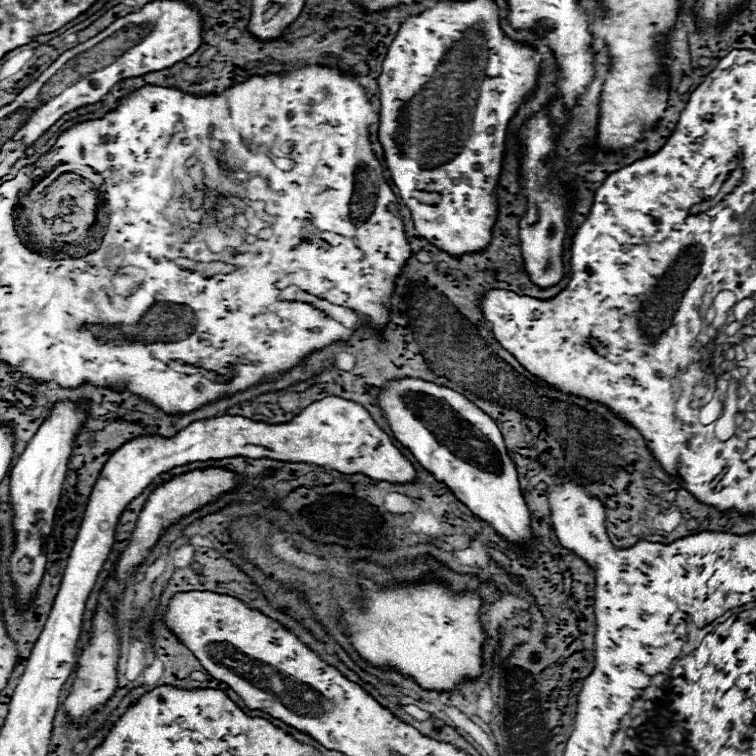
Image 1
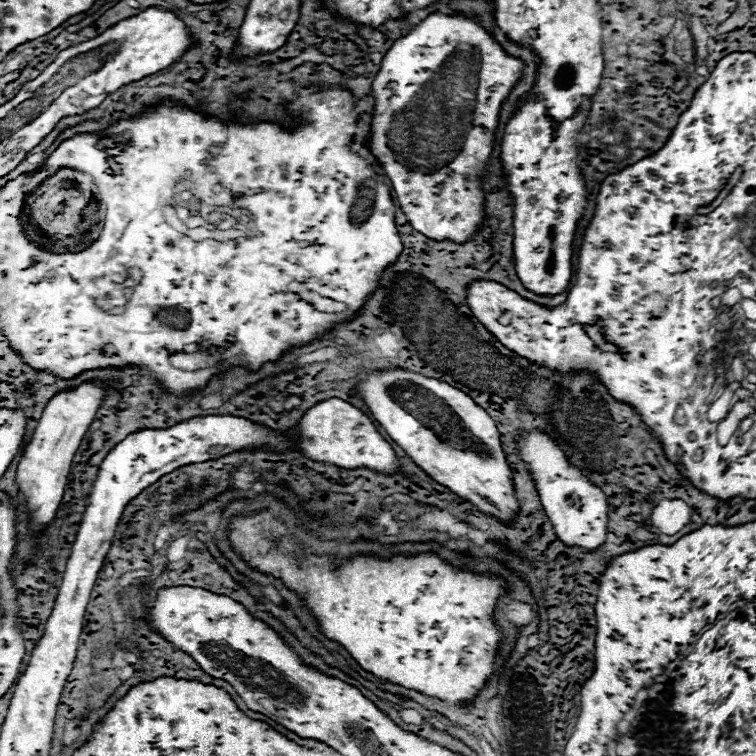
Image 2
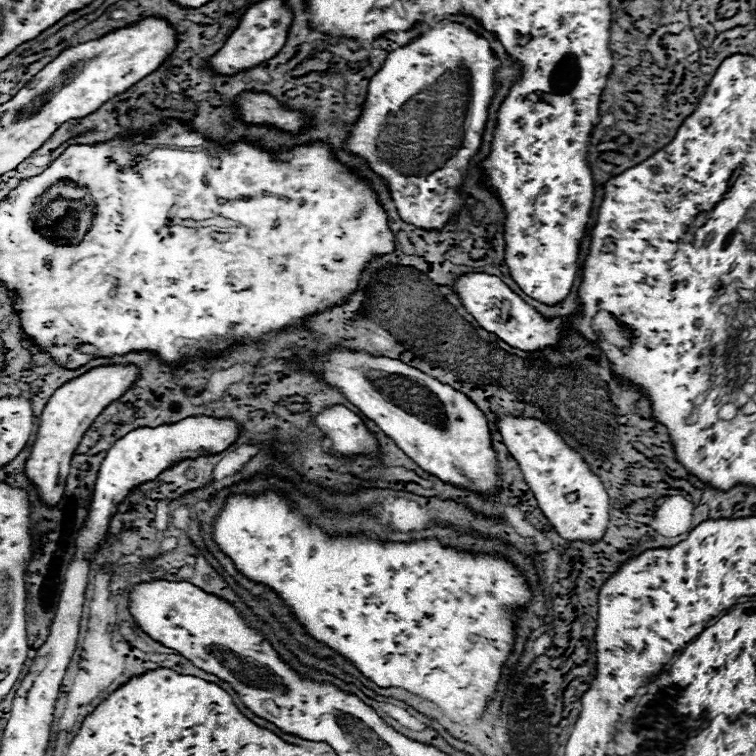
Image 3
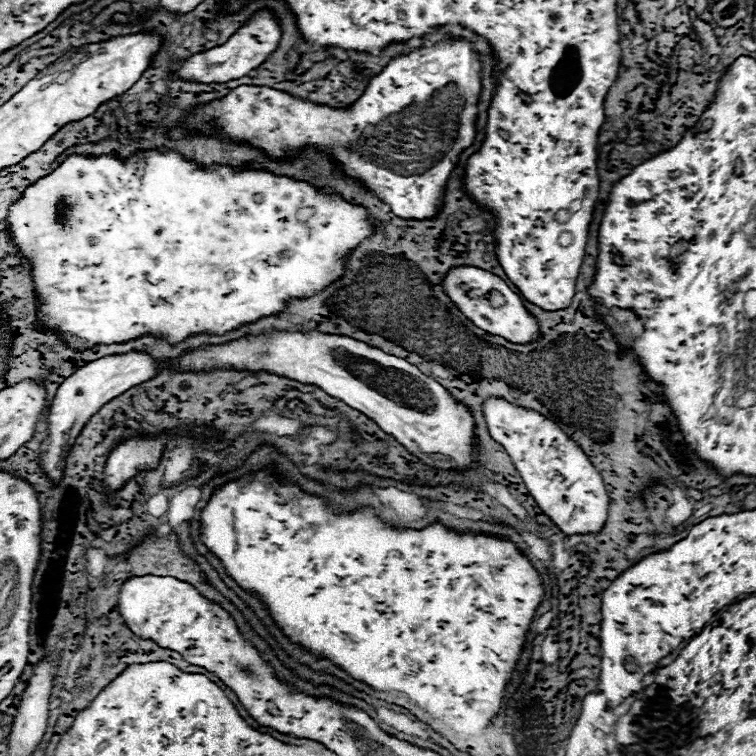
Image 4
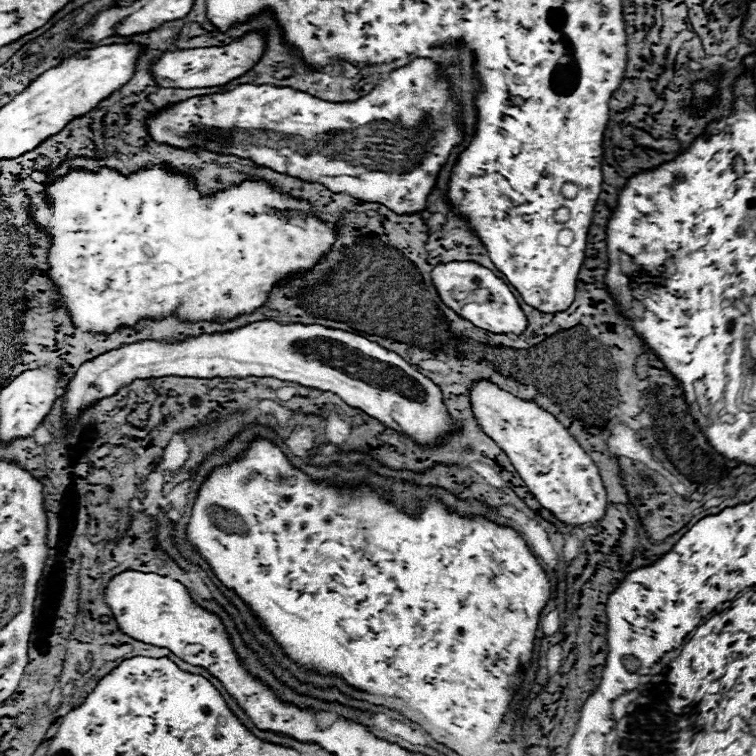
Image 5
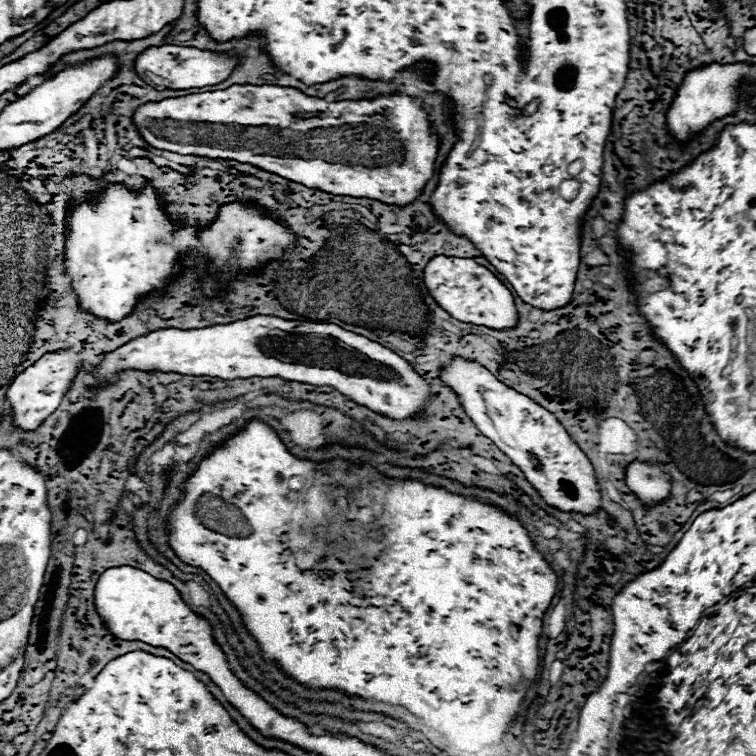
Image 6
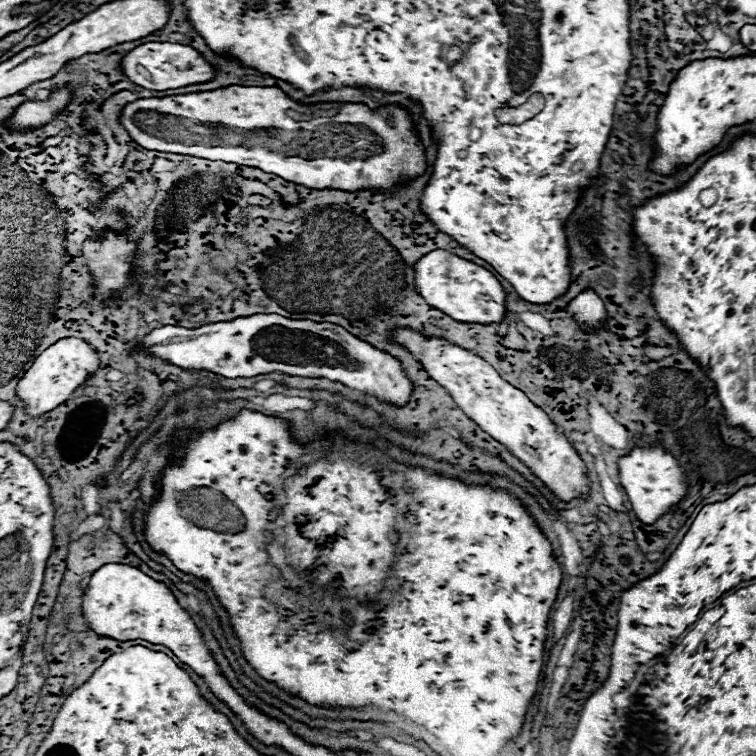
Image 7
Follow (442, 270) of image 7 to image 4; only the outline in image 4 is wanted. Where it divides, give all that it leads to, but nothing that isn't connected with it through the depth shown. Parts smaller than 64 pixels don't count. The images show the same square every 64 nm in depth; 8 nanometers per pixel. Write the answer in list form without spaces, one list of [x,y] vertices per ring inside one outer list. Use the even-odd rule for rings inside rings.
[[[474,266],[454,268],[444,278],[444,290],[458,306],[458,310],[484,332],[504,336],[508,342],[514,342],[514,344],[528,344],[542,336],[538,320],[524,308],[522,298],[516,292],[512,292],[508,284],[492,272],[486,272]]]

